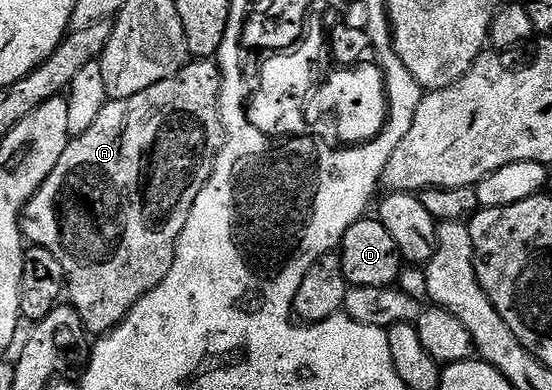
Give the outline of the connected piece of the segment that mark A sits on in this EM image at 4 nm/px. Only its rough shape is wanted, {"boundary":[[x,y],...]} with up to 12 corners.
{"boundary":[[221,69],[110,99],[21,213],[90,336],[171,273]]}

